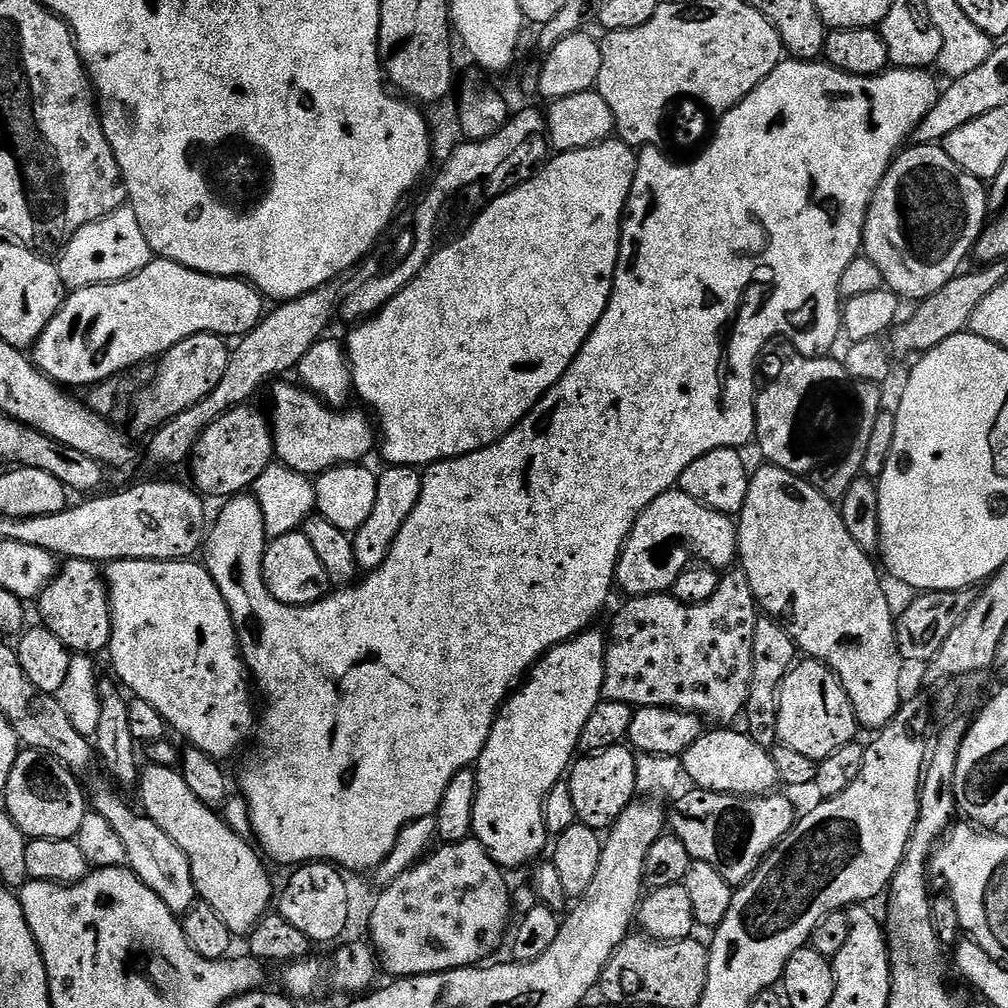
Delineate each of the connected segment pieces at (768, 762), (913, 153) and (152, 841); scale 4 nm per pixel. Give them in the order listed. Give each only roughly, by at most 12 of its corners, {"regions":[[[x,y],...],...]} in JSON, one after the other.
{"regions":[[[708,730],[682,757],[697,789],[766,796],[772,753],[747,731]],[[940,144],[893,160],[863,255],[905,301],[961,271],[985,181]],[[112,786],[90,792],[127,867],[168,907],[198,900],[190,858]]]}

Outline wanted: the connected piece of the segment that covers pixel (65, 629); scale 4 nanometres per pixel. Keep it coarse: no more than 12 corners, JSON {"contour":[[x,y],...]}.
{"contour":[[68,560],[40,591],[39,623],[73,654],[112,637],[108,586]]}

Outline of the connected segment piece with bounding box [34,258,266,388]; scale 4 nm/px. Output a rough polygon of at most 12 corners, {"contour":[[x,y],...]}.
{"contour":[[154,258],[69,291],[36,339],[61,386],[265,318],[246,280]]}

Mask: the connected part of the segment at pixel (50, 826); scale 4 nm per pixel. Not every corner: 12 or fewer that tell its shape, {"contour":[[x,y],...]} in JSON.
{"contour":[[55,756],[16,757],[3,803],[25,837],[71,840],[86,811]]}

